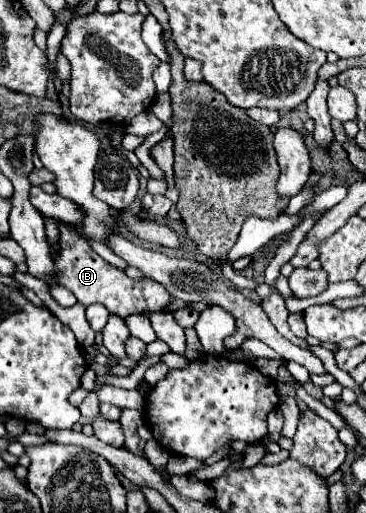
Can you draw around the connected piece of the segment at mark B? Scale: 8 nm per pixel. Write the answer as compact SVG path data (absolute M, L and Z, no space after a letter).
M60 223L60 257L54 259L54 275L56 283L66 287L68 291L74 293L78 303L82 305L92 305L100 303L104 305L110 313L118 317L130 317L136 313L156 313L156 311L166 311L166 307L172 303L170 293L164 289L164 285L158 285L154 279L142 277L142 279L130 279L126 277L124 271L118 267L110 265L104 261L100 255L92 251L88 241L80 237L70 225Z

